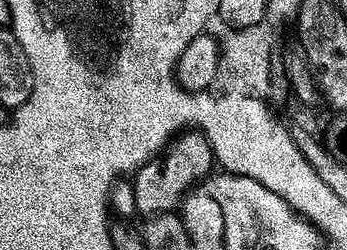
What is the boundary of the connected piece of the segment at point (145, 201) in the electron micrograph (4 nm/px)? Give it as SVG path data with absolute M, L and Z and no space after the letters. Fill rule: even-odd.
M192 129L181 134L155 159L151 159L145 167L135 172L136 184L132 187L132 195L136 198L136 207L144 217L171 215L183 204L185 195L202 179L208 178L214 171L212 146L203 133Z

